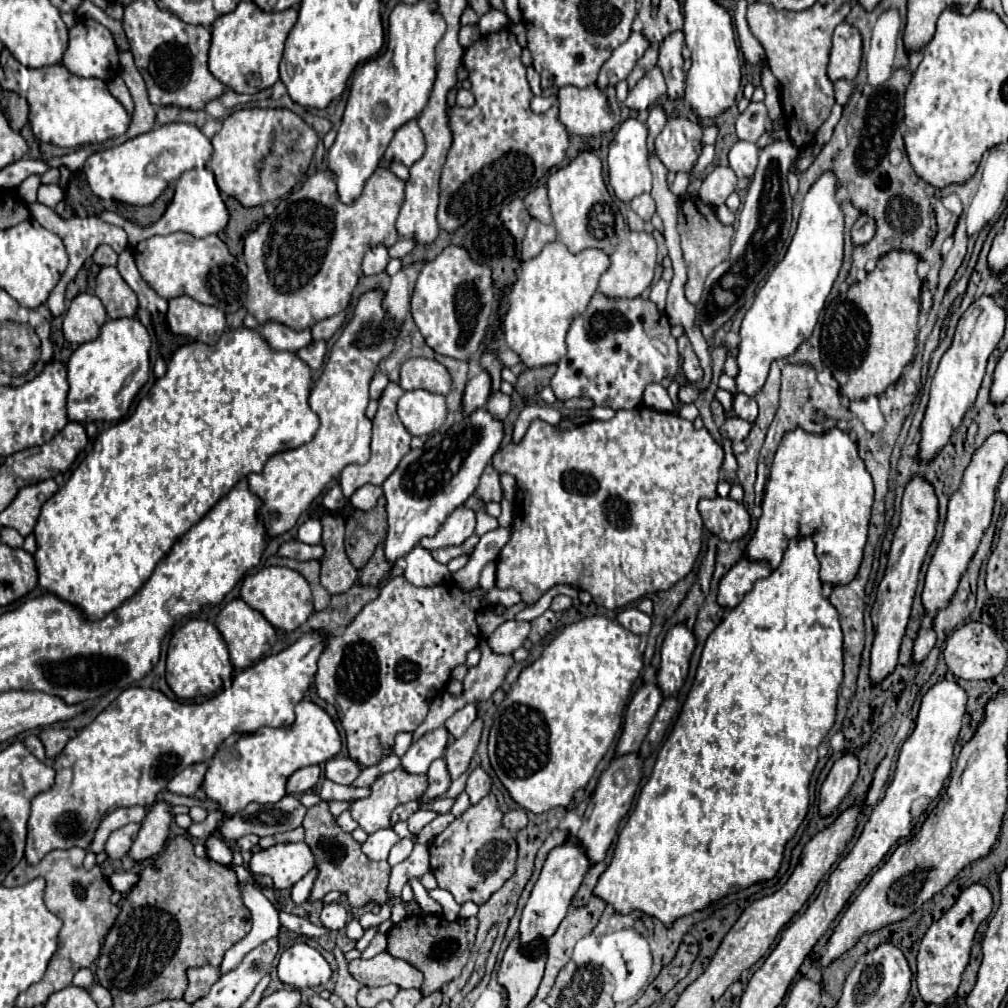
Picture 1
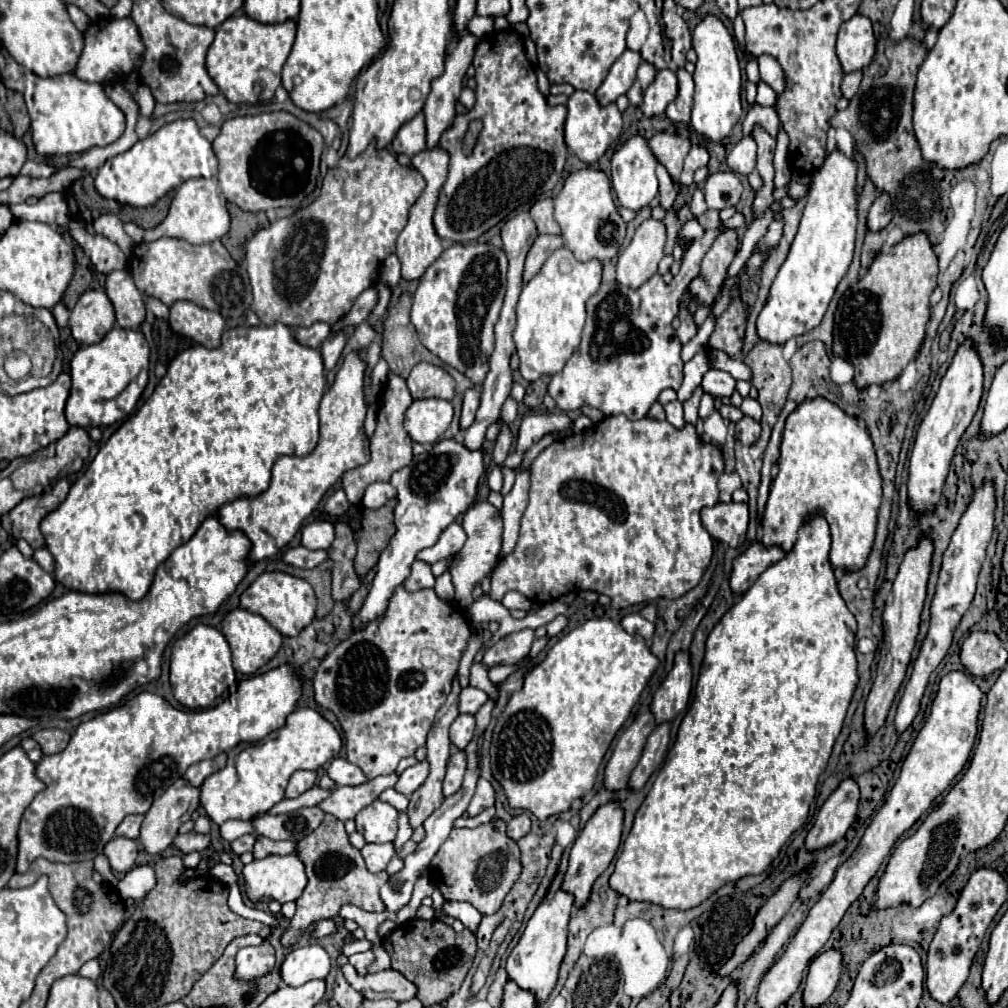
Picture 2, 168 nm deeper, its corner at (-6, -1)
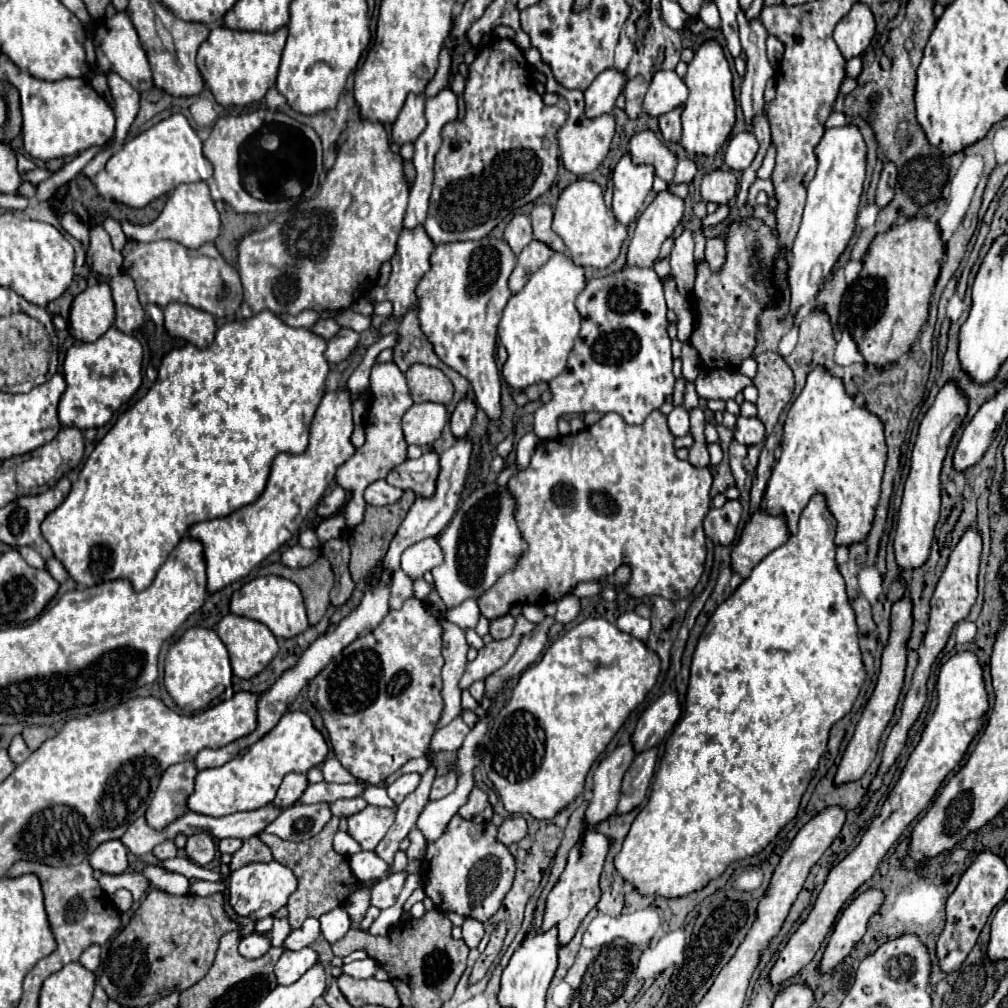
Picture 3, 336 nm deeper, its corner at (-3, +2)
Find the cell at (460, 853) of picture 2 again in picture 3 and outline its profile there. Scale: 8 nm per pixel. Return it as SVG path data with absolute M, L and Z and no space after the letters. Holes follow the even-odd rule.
M458 814L448 822L444 834L426 844L426 860L420 866L420 880L426 896L440 912L472 916L480 922L490 920L514 880L514 856L496 840L496 826L490 822L468 822Z

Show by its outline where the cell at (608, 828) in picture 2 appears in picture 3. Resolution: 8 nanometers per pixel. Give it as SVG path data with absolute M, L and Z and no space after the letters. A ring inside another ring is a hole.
M596 830L586 832L584 840L578 840L578 844L570 850L568 866L562 872L560 882L552 888L546 900L546 914L542 920L540 932L548 932L548 928L558 928L558 946L568 944L572 936L576 934L580 922L586 918L586 914L598 904L600 900L600 872L604 858L608 854L608 838Z

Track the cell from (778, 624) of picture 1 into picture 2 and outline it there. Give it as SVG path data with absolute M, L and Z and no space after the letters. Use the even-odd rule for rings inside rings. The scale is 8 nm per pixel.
M813 517L809 523L805 523L799 529L799 539L797 539L795 547L779 563L773 563L767 571L763 571L763 575L741 597L741 601L735 603L709 633L705 659L703 659L699 681L695 687L695 699L679 725L677 741L669 749L665 765L661 767L643 805L637 809L633 829L623 843L623 851L621 851L621 855L615 863L615 871L609 879L611 889L617 891L619 895L625 895L629 901L647 901L647 903L655 903L655 905L661 905L667 909L679 909L679 911L697 907L699 903L709 899L709 895L719 891L723 885L735 883L747 875L761 875L773 863L773 859L779 855L779 851L787 843L787 839L807 821L811 801L815 799L819 775L827 767L831 747L833 747L837 735L841 733L843 719L845 719L849 701L853 697L853 691L855 691L855 685L859 679L857 677L857 659L855 659L857 621L837 591L833 569L829 565L829 549L831 549L829 525L823 517Z

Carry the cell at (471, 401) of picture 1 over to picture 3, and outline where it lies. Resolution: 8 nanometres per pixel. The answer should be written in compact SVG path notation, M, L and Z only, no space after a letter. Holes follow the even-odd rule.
M464 398L456 406L456 410L450 416L450 428L456 438L464 438L468 434L472 420L474 420L474 414L476 414L476 404L470 398Z

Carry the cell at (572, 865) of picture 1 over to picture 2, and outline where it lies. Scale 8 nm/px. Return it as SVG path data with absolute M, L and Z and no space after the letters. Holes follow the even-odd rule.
M561 887L553 891L553 895L545 895L535 913L531 915L519 943L511 951L507 959L507 973L509 977L521 987L529 989L535 993L537 1001L543 1003L549 993L553 991L557 983L557 971L565 955L565 945L567 945L567 925L571 919L575 897L569 891L563 891Z

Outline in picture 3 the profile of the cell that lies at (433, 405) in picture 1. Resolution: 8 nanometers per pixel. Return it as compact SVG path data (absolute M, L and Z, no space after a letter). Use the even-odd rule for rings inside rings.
M412 404L410 410L404 414L404 438L408 444L414 446L432 446L440 438L446 422L448 412L444 404Z

